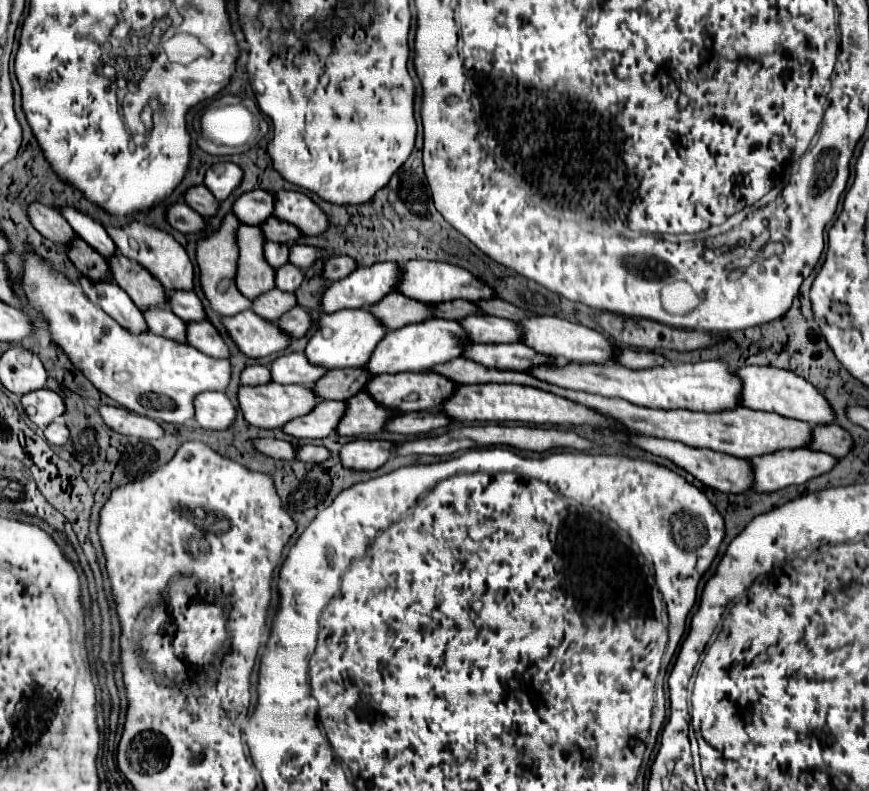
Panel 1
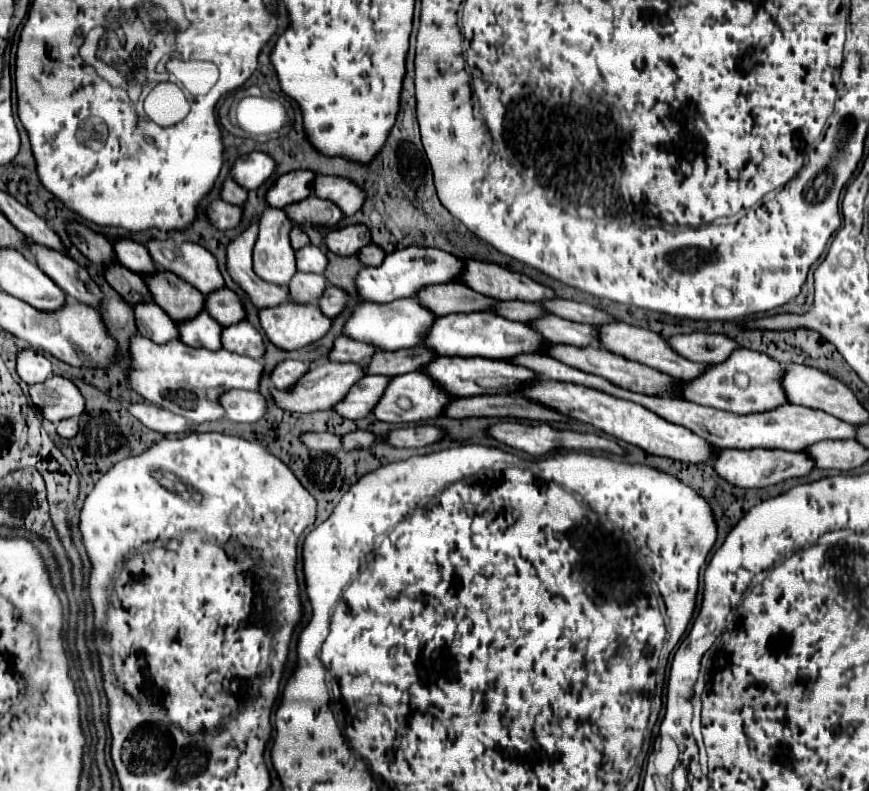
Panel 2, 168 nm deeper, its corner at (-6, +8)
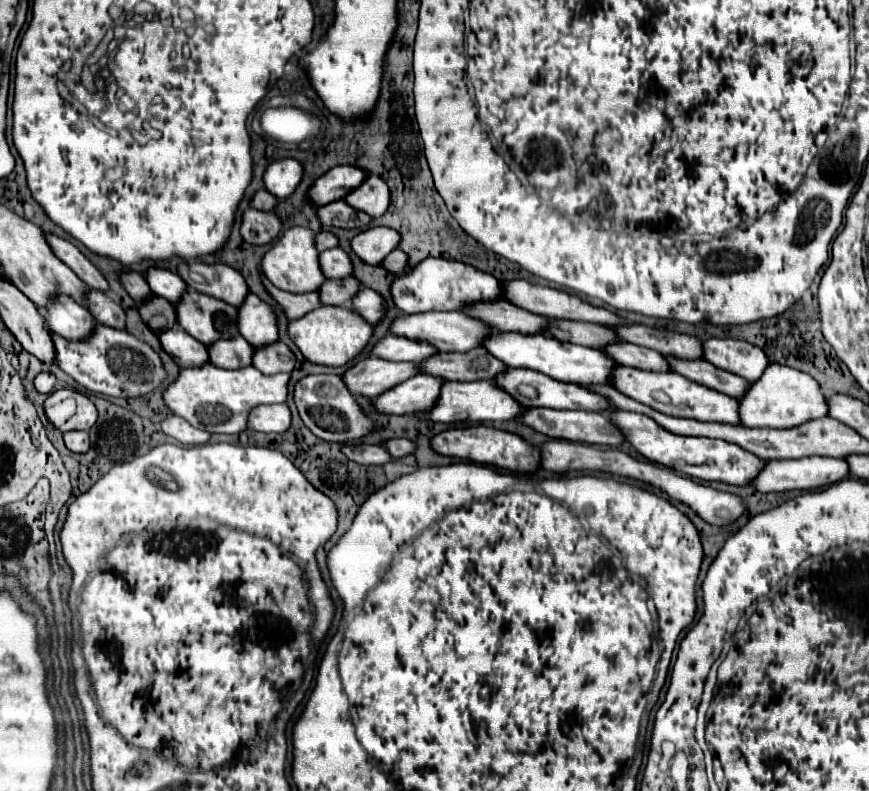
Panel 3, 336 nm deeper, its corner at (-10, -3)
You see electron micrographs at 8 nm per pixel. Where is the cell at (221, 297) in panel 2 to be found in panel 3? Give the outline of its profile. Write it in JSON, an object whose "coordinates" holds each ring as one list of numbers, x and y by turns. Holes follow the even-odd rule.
{"coordinates":[[251,293,239,309,239,331,255,347,277,343,279,327,273,307]]}

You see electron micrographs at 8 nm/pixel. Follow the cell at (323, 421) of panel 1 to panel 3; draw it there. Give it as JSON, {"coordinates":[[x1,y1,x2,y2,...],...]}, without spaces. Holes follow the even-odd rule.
{"coordinates":[[415,375,403,381,401,385,385,391,379,399,375,399,375,407,383,413,395,415,427,413,435,407,443,383,445,383,443,377]]}

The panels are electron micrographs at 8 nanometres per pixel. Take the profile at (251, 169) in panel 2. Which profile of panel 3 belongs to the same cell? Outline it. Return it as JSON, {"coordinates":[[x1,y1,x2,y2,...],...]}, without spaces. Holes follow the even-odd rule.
{"coordinates":[[281,159,267,167,265,171,265,189,279,199,289,197,303,179,303,165,297,159]]}

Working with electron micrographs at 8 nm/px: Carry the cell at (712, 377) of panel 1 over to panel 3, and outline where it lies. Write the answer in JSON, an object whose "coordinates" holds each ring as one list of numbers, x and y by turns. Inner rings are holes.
{"coordinates":[[771,363,765,369,763,377,751,385,747,395,739,403,741,403,739,417,741,417,741,423,747,427,787,429,787,427,797,427,827,415,827,397,821,391,819,383,803,371,777,365,777,363]]}

